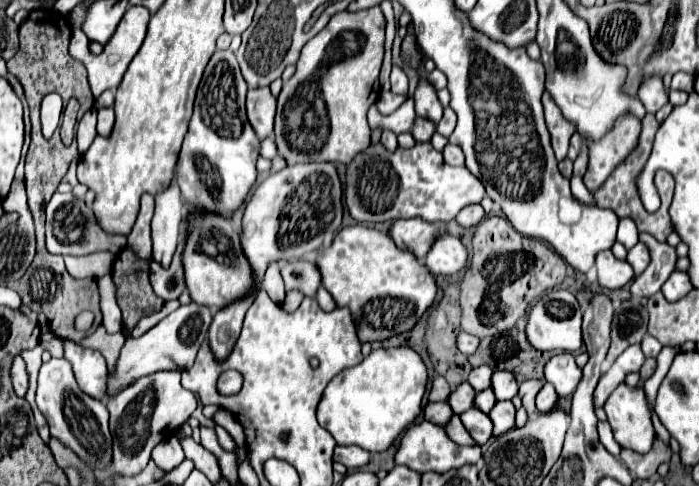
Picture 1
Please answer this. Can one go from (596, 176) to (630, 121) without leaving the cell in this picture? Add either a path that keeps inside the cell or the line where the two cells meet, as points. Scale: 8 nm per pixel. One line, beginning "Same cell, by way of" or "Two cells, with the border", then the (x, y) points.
Same cell, by way of (605, 171), (609, 152)

